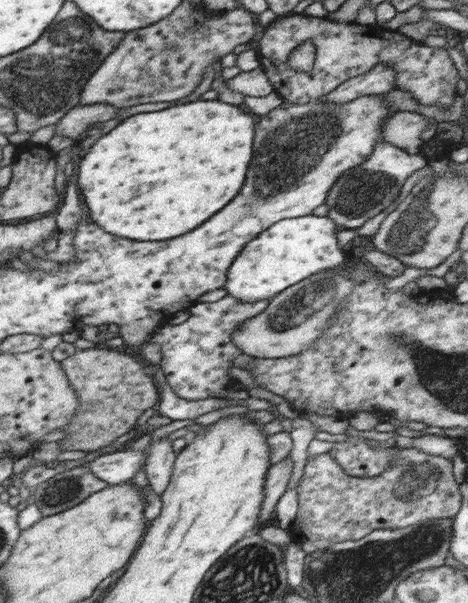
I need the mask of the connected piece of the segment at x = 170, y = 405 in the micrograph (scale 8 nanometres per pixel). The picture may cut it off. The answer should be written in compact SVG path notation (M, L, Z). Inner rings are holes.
M158 366L152 370L157 385L161 388L161 399L157 404L158 414L167 416L172 420L195 420L207 412L219 410L226 406L225 398L206 398L203 400L187 400L181 398L167 382L167 377Z

